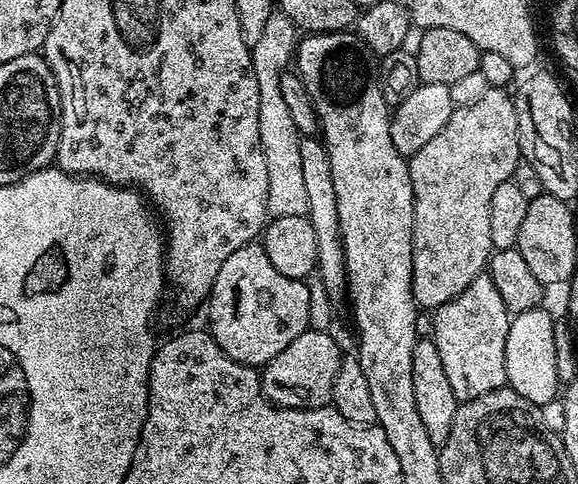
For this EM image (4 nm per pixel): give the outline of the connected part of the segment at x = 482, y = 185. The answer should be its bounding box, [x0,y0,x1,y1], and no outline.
[409,89,521,309]

